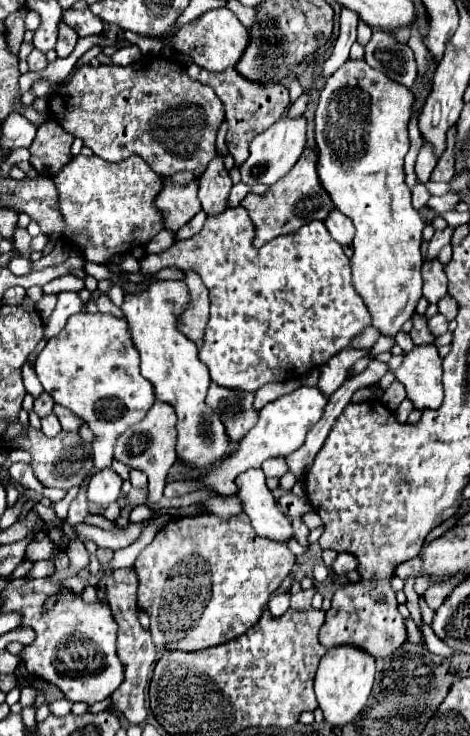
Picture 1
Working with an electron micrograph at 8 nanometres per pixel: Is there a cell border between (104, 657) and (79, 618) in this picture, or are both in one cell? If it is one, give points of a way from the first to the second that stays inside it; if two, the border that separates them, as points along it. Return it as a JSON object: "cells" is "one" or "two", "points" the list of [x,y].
{"cells":"one","points":[[98,634]]}

